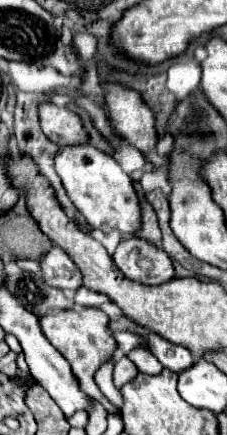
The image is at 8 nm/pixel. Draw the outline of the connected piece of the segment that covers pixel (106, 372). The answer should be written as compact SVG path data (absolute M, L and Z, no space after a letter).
M113 359L95 373L95 383L99 387L99 391L115 405L115 407L121 407L123 405L123 395L121 391L117 391L117 387L113 387Z

